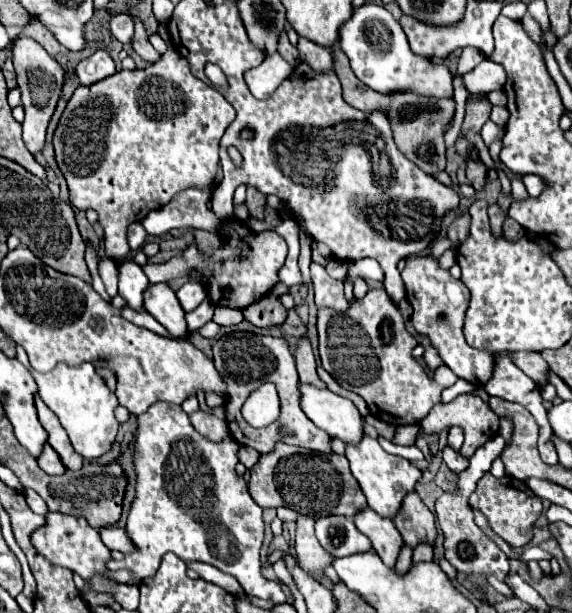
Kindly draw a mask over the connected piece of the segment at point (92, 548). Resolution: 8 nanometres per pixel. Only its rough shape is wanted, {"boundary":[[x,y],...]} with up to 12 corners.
{"boundary":[[46,512],[32,544],[50,564],[90,580],[123,584],[132,572],[110,571],[112,550],[74,514]]}

